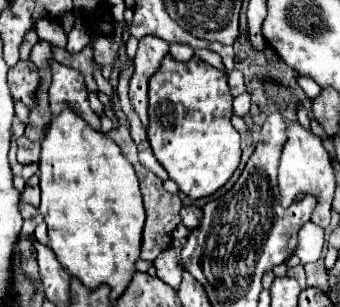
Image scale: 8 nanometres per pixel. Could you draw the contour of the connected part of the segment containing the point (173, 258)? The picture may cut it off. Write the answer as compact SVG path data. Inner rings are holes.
M172 247L166 249L166 251L162 251L162 255L158 255L158 259L154 261L154 265L156 265L158 277L164 283L168 283L172 289L178 289L180 287L184 267L182 267L182 263L178 259L178 253Z

